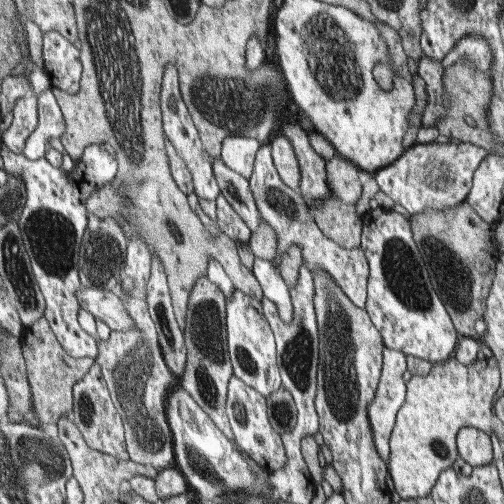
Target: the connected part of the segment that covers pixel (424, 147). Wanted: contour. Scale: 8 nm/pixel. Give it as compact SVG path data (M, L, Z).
M416 143L406 148L397 160L373 172L373 177L380 190L396 204L404 206L411 215L426 208L463 206L472 190L474 170L490 153L490 149L474 143Z

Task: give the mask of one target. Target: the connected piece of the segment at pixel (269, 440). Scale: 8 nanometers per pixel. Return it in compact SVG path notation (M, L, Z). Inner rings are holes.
M233 376L229 382L228 398L225 403L225 411L233 429L236 445L251 460L254 460L268 472L281 470L287 464L286 450L284 444L282 444L282 439L278 436L278 432L274 432L268 426L268 414L266 414L267 408L264 395L239 379L237 376Z

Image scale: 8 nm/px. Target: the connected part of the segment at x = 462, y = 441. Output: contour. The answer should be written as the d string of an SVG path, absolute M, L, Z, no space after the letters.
M474 427L461 428L456 433L456 446L459 458L464 459L473 468L492 461L492 442L486 431Z

